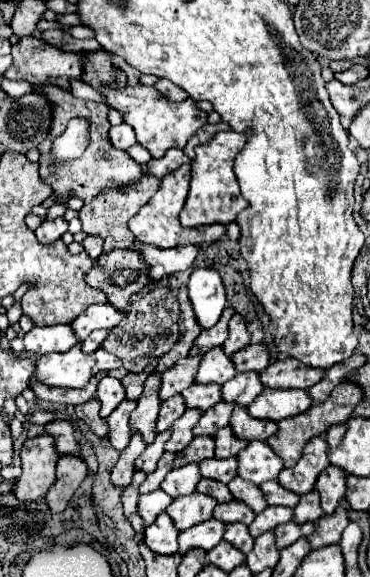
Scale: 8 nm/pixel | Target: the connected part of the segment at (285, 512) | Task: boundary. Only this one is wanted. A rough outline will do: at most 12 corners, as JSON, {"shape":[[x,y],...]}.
{"shape":[[267,506],[249,524],[257,538],[275,526],[293,520],[293,508]]}

